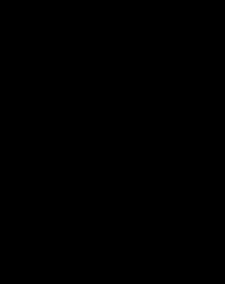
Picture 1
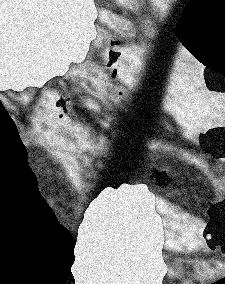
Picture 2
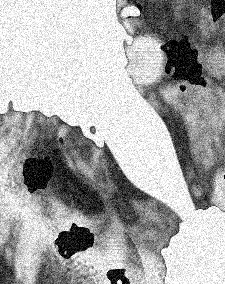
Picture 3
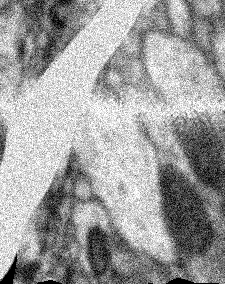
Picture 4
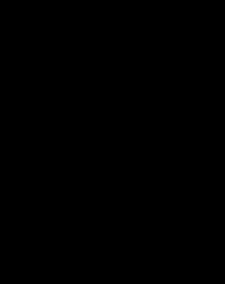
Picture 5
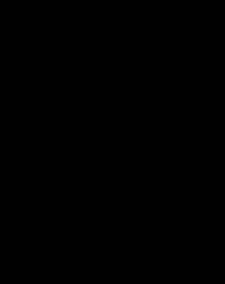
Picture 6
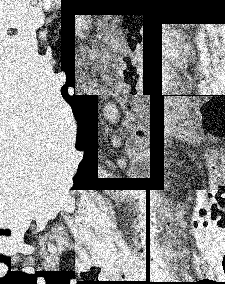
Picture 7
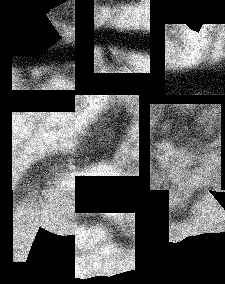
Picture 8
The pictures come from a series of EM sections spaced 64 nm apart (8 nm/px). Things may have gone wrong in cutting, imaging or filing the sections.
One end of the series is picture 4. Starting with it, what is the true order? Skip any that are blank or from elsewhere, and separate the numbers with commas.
4, 2, 7, 8, 3

